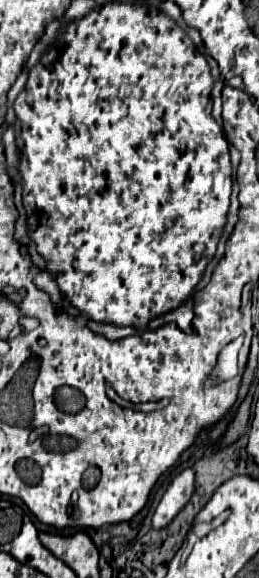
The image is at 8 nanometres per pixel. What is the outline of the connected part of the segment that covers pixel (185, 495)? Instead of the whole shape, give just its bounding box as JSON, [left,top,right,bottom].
[153,469,195,529]

